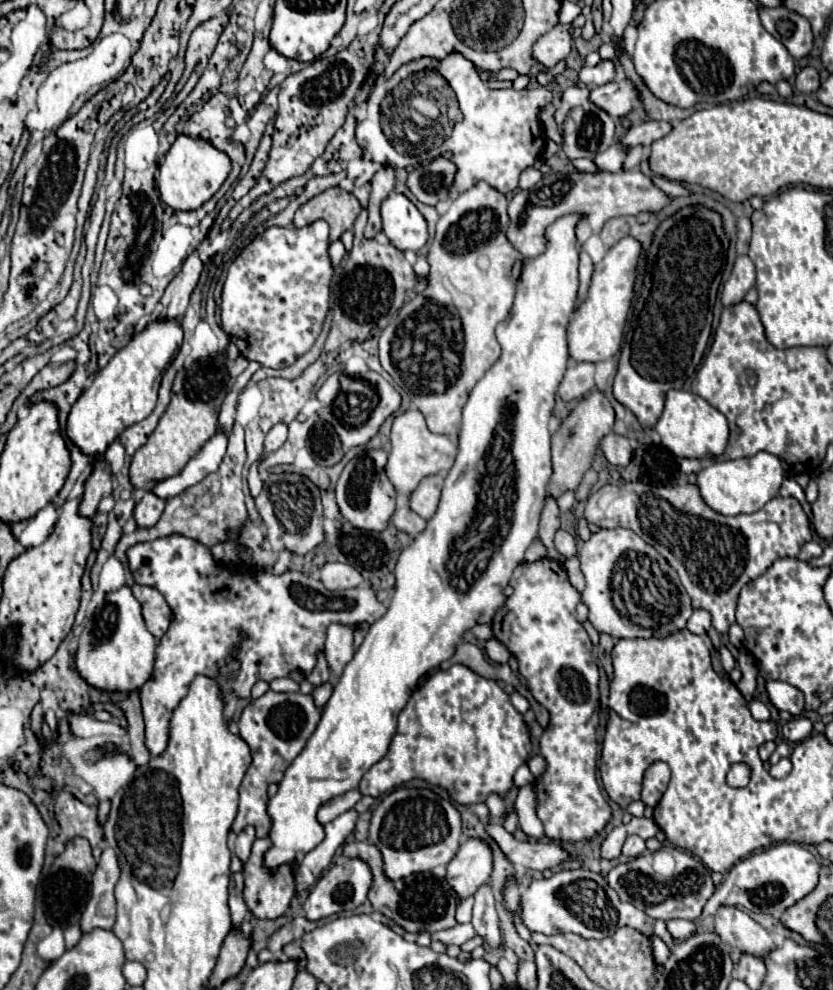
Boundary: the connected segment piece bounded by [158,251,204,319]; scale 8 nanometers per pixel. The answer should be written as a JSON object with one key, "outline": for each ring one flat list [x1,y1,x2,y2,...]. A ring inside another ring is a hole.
{"outline":[[194,251,186,259,182,271,166,287,164,297,160,299,162,311,160,311,158,319,182,319,184,317,184,313,188,309,188,299,198,283,202,267,204,267,204,263,198,259,198,253]]}

